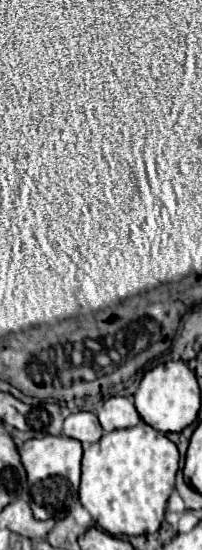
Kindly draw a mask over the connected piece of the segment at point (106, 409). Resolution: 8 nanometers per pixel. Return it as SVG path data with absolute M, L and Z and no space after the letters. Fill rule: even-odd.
M120 396L110 398L104 402L104 406L96 414L106 432L120 430L120 428L132 428L142 422L132 398L120 398Z

